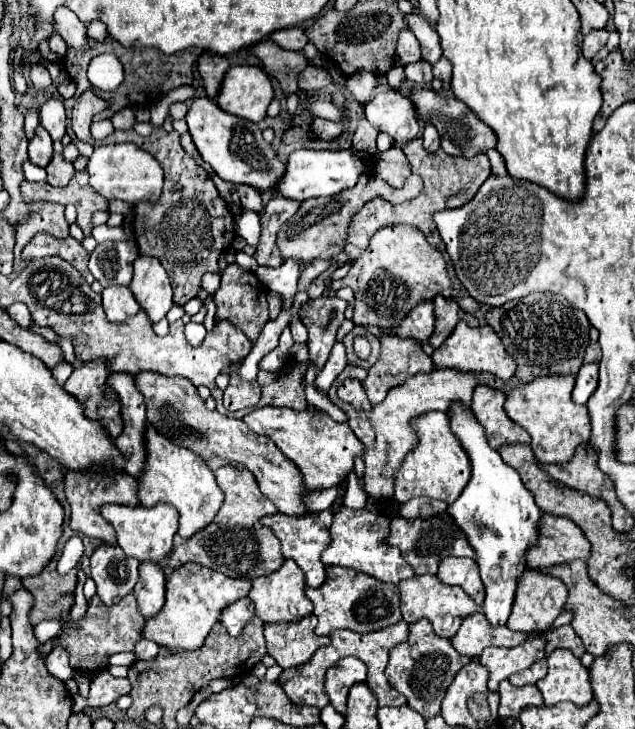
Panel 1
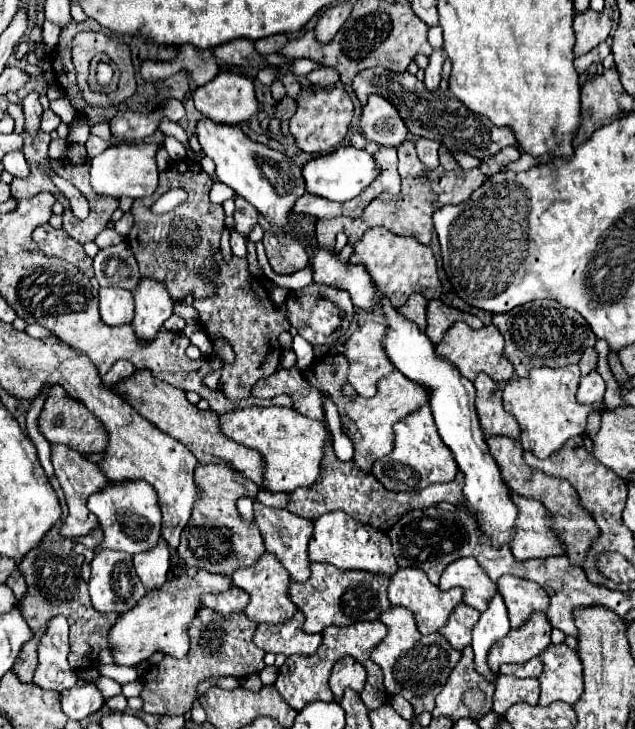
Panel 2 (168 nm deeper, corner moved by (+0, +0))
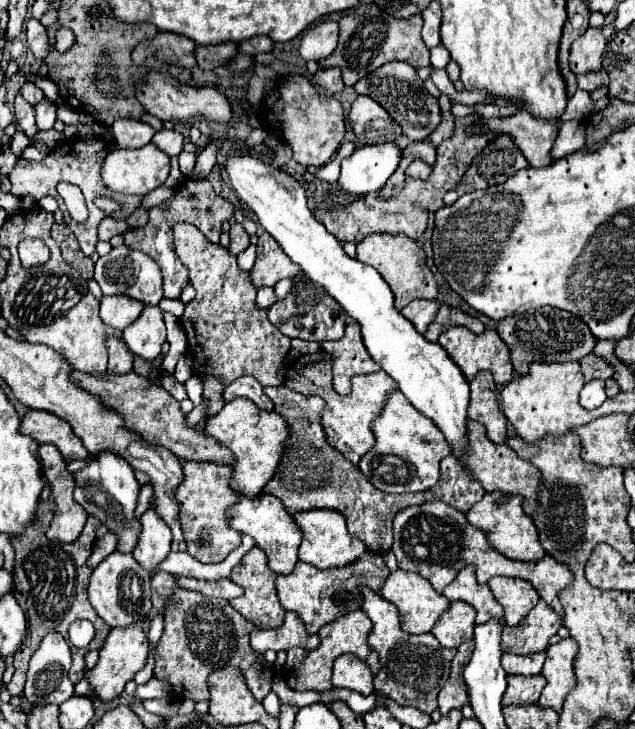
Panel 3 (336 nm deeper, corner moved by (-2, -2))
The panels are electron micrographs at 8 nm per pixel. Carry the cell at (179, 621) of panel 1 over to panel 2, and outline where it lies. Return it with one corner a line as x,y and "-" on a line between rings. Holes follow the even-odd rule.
171,567
167,573
167,581
159,589
147,591
147,595
137,603
137,607
121,615
113,625
113,629
109,631
107,639
111,645
115,665
137,667
141,661
149,659
155,651
163,651
171,657
181,659
189,647
187,627
195,617
195,611
201,607
201,595
221,593
229,589
229,585
231,581
225,579
223,575
215,575
195,567
189,567
185,571

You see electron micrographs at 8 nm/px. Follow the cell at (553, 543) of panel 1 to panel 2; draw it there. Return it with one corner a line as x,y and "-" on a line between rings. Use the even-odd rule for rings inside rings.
511,495
513,503
517,505
517,519
515,519
515,537
511,539
509,547
515,559
525,561
525,559
545,559
545,557
555,557
563,555
565,549
555,537
555,533
549,529
549,515
545,507
535,501
527,499
521,495

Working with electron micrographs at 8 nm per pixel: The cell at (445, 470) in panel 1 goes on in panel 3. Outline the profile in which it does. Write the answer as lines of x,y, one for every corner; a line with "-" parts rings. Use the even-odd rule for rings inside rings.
393,393
387,399
387,405
381,413
379,419
375,419
373,423
373,431
375,431
375,447
361,459
359,469
361,473
383,493
409,493
409,491
425,491
431,489
437,481
439,481
439,463
443,457
451,455
449,443
445,441
443,433
437,429
437,425
427,419
421,411
417,411
405,397
403,393

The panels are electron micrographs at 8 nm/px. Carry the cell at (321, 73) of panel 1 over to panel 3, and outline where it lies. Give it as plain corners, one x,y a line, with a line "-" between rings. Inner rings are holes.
331,67
331,69
319,69
315,75
313,75
315,83
325,89
327,93
339,93
345,85
343,85
343,79
341,79
341,71
337,67

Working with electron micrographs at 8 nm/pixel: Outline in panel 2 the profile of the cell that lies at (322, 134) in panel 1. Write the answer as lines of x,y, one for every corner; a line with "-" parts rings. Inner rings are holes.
343,87
331,89
301,89
297,111
291,117
291,135
303,153
329,153
339,147
353,119
353,101

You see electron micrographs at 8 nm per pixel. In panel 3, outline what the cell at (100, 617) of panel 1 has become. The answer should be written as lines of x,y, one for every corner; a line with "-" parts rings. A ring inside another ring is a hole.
51,499
43,501
39,513
37,513
37,523
29,525
19,537
13,537
11,543
15,547
15,587
13,587
13,595
17,597
17,603
21,605
21,609
27,615
27,643
21,645
21,651
13,657
13,679
9,681
7,689
11,695
21,695
23,693
23,685
25,685
25,675
27,675
27,663
31,659
31,655
37,651
39,641
43,639
43,635
47,631
61,631
63,635
67,635
67,629
73,621
77,619
89,619
97,633
93,637
93,641
89,643
89,647
85,649
75,649
73,647
73,669
69,669
69,679
73,683
77,683
85,671
85,653
91,649
101,649
103,641
109,633
109,625
105,625
105,621
101,621
101,617
97,617
97,613
93,613
93,607
87,601
87,583
91,577
91,569
87,567
87,557
91,555
93,549
93,541
95,541
95,531
99,529
101,521
97,521
97,517
93,517
93,525
85,527
83,533
79,535
77,541
73,543
55,543
49,541
45,537
45,529
49,529
49,521
51,521
51,513
55,511
55,507
51,505

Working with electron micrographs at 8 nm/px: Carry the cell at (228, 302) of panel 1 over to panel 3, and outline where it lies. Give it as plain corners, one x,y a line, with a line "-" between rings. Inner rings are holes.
189,223
173,225
173,245
177,257
189,269
191,285
197,291
179,321
187,333
193,369
203,377
203,397
209,399
209,417
223,407
223,387
243,375
255,377
263,387
281,385
283,381
277,379
277,369
291,349
291,339
271,325
267,309
257,307
257,289
249,281
249,273
237,267
237,257
225,247
211,243
195,225

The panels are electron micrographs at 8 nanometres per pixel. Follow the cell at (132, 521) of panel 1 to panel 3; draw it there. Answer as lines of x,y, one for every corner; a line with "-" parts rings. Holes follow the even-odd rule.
101,453
91,463
75,473
77,479
77,489
75,489
75,499
85,507
85,511
93,517
97,517
105,527
117,535
117,551
121,553
133,553
137,547
137,533
141,531
141,521
135,517
135,507
139,501
141,485
135,479
133,467
121,459
115,453

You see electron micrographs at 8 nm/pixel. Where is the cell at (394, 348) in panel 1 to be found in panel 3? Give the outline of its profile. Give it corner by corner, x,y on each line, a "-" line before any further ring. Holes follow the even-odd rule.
349,323
343,339
321,343
321,347
333,357
333,387
339,395
349,395
351,377
381,371
381,367
369,357
359,327
361,325
357,323

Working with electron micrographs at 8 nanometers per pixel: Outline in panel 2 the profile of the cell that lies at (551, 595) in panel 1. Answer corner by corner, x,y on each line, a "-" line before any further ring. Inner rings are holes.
503,575
497,581
497,589
507,605
511,629
517,629
519,625
523,625
531,617
531,613
547,609
545,591
533,581
519,579
513,575

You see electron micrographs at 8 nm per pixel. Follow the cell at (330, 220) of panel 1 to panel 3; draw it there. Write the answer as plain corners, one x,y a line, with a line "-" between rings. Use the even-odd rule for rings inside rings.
269,233
259,235
257,243
257,261
251,269
251,281
255,287
275,285
277,281
289,277
293,279
299,273
299,265
291,263
285,251
277,245
277,241

